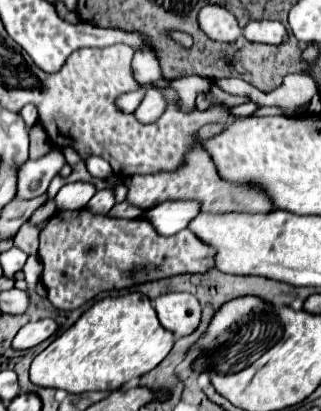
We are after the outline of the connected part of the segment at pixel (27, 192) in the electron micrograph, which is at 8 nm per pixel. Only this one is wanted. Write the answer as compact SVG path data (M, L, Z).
M55 148L40 159L28 159L18 169L16 197L18 199L34 199L34 197L44 195L50 181L65 164L63 152Z

